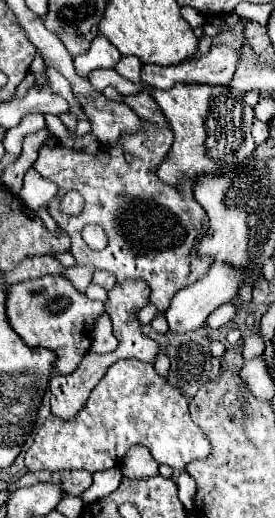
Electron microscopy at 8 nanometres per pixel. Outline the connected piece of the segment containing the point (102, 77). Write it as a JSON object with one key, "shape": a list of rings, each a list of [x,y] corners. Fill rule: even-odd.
{"shape":[[[94,70],[90,72],[90,82],[96,86],[96,90],[104,90],[106,86],[112,86],[118,90],[118,94],[128,96],[128,94],[138,94],[140,86],[134,86],[132,82],[126,82],[120,74],[116,74],[114,70]]]}

